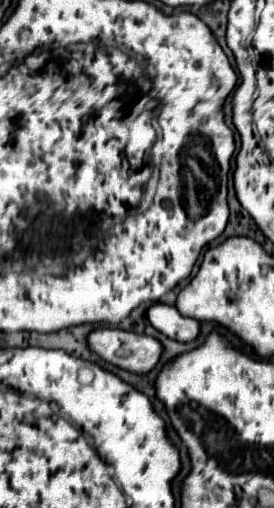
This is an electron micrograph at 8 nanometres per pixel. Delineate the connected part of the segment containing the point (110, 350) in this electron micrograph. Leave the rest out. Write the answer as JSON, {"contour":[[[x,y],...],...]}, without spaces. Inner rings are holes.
{"contour":[[[94,329],[86,343],[106,363],[132,373],[148,373],[162,355],[162,345],[154,337],[122,329]]]}

